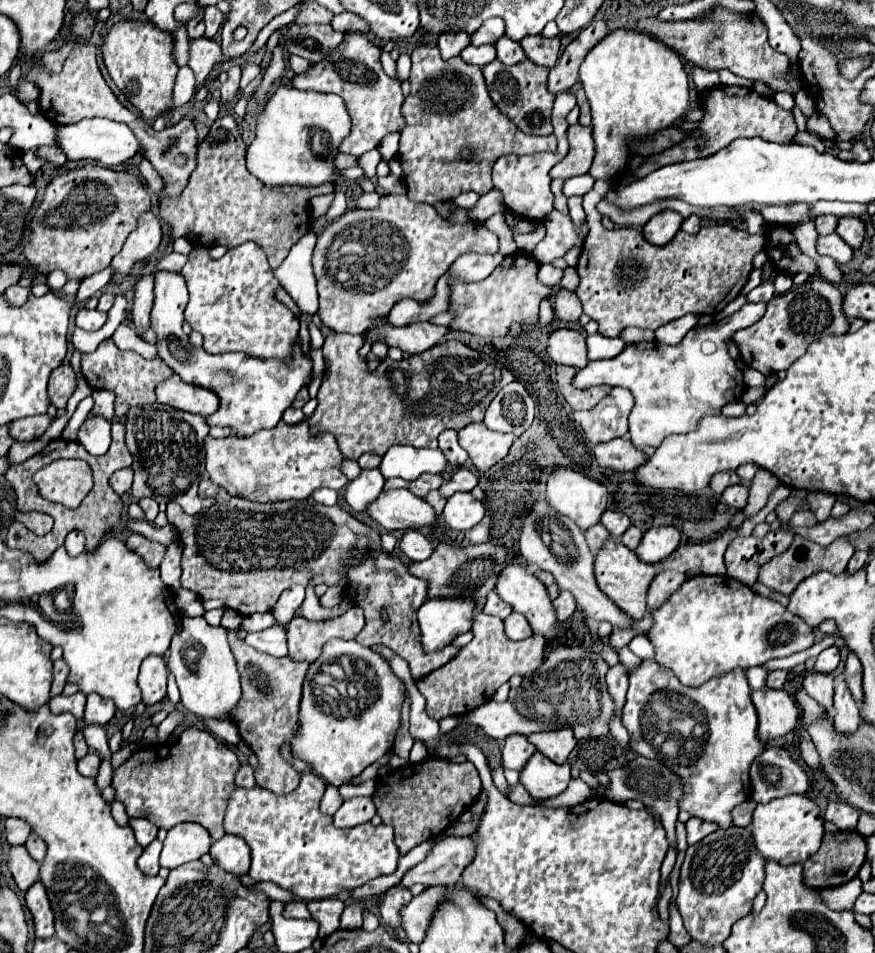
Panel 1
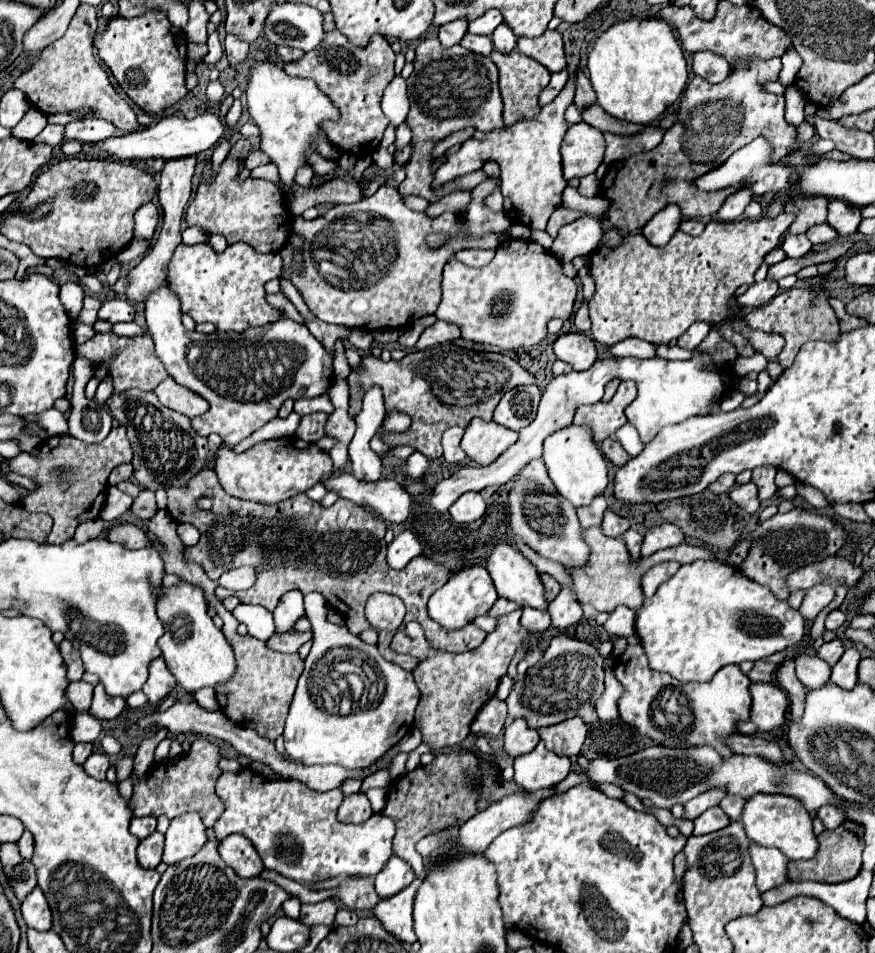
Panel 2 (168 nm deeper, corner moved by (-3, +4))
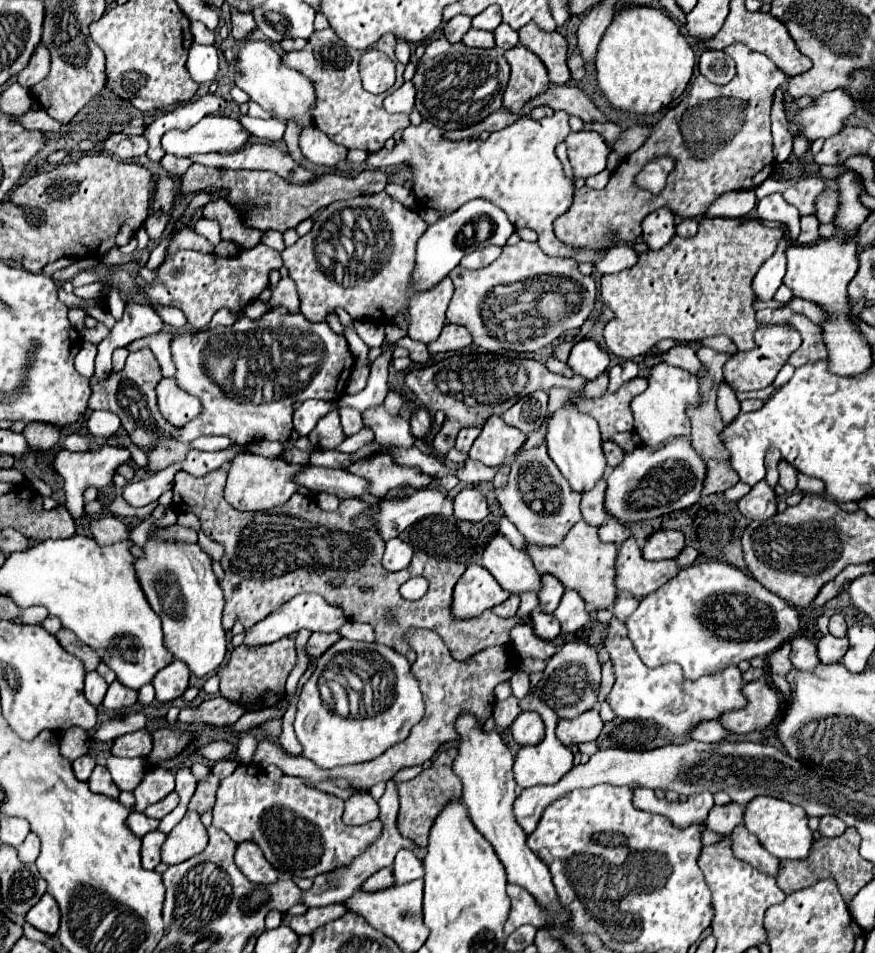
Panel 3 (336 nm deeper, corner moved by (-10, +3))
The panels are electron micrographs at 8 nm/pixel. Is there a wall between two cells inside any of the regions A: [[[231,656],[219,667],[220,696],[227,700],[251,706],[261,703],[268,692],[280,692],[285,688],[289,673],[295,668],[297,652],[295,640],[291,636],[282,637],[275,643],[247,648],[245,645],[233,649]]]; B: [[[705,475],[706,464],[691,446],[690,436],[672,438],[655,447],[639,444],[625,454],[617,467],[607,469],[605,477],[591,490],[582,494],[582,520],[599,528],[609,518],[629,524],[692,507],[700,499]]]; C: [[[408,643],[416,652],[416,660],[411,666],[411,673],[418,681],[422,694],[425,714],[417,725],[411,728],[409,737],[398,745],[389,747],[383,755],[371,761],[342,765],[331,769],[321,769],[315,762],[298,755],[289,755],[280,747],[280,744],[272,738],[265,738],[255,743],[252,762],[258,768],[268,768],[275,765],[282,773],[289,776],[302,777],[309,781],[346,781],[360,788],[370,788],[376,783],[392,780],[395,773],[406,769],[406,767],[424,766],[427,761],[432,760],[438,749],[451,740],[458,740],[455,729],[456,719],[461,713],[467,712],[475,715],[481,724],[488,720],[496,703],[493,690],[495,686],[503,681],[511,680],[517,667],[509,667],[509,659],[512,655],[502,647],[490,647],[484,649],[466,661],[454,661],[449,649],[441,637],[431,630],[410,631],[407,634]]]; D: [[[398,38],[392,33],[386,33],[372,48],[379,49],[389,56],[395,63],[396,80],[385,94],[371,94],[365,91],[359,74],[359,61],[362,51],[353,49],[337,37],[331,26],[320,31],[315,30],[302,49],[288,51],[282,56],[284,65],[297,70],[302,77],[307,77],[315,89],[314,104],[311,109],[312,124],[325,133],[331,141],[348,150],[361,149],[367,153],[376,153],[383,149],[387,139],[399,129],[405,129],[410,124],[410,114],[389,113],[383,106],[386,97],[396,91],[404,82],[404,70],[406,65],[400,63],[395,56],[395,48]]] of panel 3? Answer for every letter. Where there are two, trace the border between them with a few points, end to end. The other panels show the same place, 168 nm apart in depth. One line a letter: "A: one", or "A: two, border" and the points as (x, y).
A: one
B: two, border (605, 477), (603, 507), (610, 517)
C: one
D: one

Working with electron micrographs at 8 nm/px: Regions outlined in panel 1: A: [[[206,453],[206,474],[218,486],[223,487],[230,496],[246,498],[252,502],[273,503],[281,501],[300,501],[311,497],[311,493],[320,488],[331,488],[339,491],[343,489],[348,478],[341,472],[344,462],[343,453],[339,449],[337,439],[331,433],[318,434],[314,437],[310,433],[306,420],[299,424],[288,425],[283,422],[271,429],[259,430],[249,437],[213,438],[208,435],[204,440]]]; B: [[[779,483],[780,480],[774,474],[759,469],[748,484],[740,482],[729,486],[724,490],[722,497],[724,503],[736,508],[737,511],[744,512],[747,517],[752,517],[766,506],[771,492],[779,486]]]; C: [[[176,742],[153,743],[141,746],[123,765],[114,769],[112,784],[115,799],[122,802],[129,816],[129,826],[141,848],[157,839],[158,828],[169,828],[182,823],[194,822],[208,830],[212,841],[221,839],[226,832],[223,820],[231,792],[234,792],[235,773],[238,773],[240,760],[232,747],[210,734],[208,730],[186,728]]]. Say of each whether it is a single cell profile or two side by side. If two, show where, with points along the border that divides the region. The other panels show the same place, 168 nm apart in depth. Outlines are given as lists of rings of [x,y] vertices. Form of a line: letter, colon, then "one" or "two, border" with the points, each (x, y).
A: one
B: two, border (748, 484), (748, 496), (742, 510)
C: two, border (129, 819), (131, 817), (144, 817), (158, 827)

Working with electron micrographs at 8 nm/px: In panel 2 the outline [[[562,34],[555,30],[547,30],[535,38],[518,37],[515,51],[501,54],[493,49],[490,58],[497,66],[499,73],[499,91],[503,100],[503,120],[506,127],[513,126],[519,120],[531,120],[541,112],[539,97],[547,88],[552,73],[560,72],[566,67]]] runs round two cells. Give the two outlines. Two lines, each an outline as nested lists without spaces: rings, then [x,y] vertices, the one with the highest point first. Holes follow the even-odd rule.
[[[547,30],[535,38],[518,37],[515,51],[533,58],[546,67],[549,72],[557,73],[566,67],[562,34],[555,30]]]
[[[493,49],[490,56],[499,73],[499,91],[503,100],[503,120],[506,127],[513,126],[519,120],[531,120],[538,117],[541,112],[539,97],[547,88],[552,73],[521,52],[512,51],[510,54],[501,54]]]

